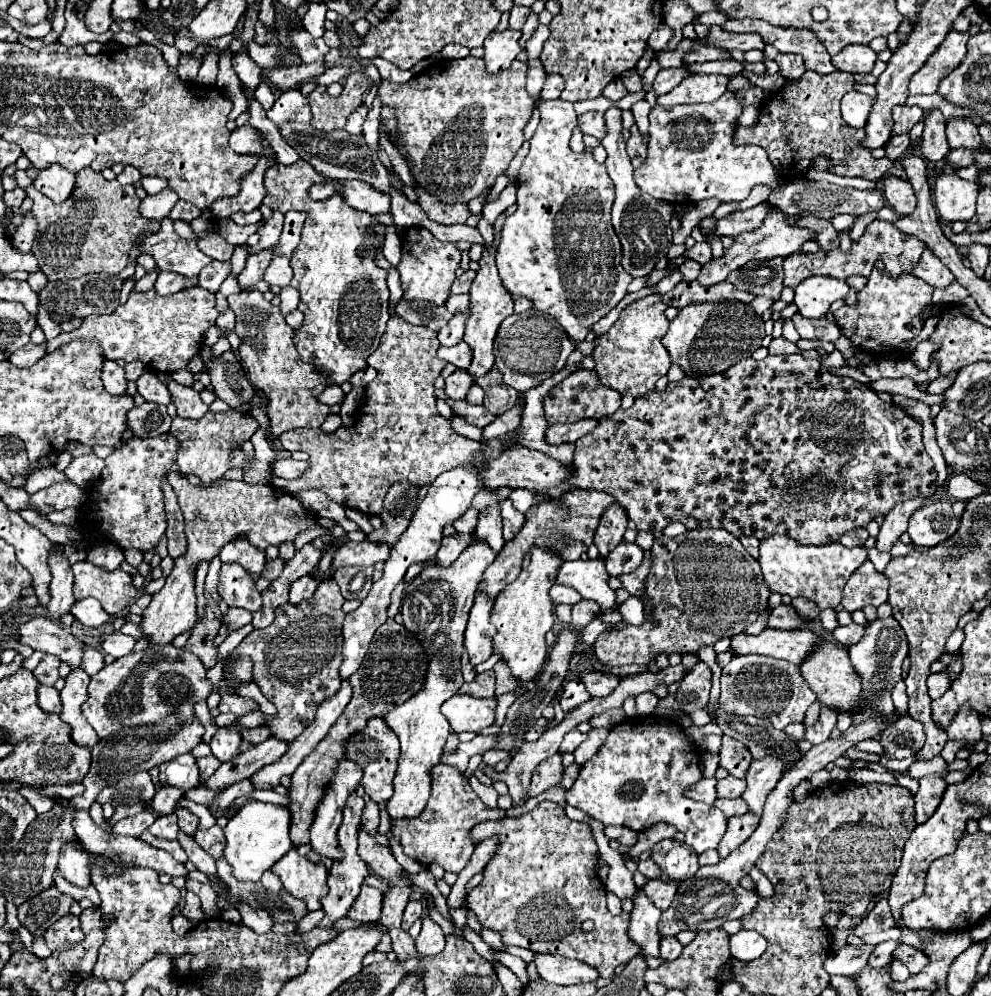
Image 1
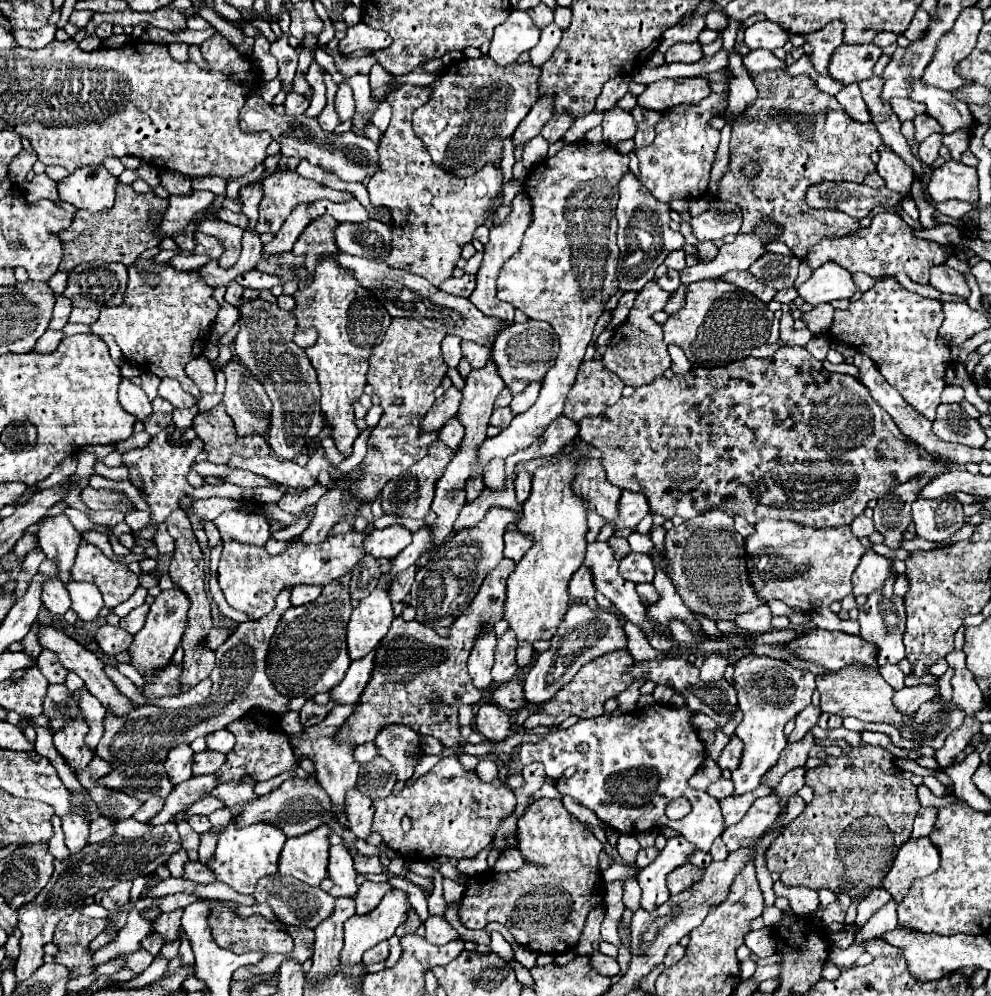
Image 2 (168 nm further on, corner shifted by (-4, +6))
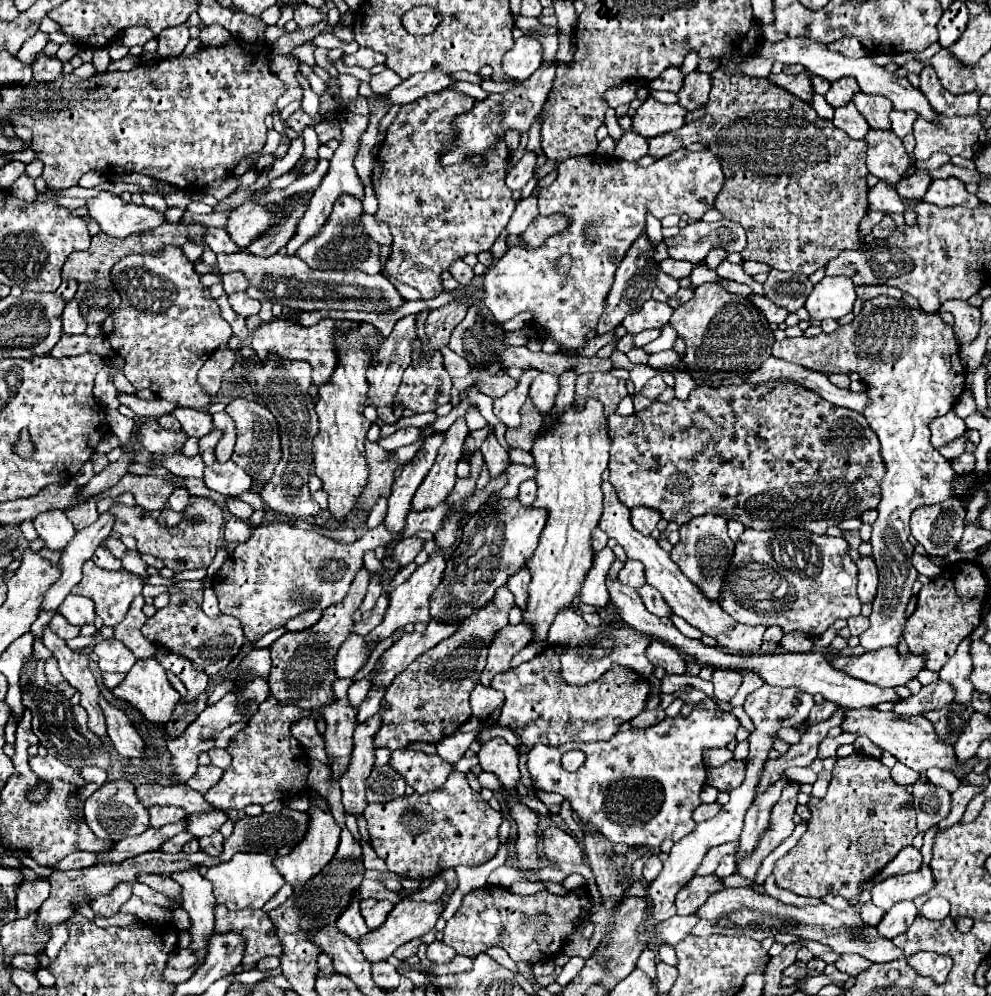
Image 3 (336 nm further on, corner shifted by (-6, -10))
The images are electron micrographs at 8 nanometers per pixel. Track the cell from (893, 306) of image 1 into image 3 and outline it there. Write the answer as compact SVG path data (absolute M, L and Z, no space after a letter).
M878 296L868 302L864 302L862 312L846 326L838 326L832 334L818 334L814 338L784 338L780 342L774 342L772 354L776 358L782 358L786 362L800 364L804 368L816 370L816 372L858 372L862 382L868 386L870 394L870 408L864 410L864 416L870 424L870 428L878 434L882 444L882 458L886 462L886 476L882 480L882 500L878 504L878 520L872 524L872 558L880 572L880 586L876 592L876 598L872 600L872 614L870 614L870 628L860 634L860 646L864 650L880 650L880 648L898 648L898 642L904 632L906 624L906 606L912 596L912 584L918 576L916 568L912 566L912 554L914 548L908 542L910 538L910 526L908 520L912 512L920 506L930 504L942 504L944 500L956 498L954 494L954 482L956 472L936 448L930 444L930 420L944 416L950 412L958 400L958 396L964 390L966 382L966 368L960 362L958 346L954 332L950 326L946 326L940 318L940 314L920 314L916 308L910 308L904 300L894 300L888 296Z

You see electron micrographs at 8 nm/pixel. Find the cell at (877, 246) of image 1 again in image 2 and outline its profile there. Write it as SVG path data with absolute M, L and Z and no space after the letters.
M880 212L872 218L872 224L868 228L858 228L858 232L852 232L842 238L824 238L816 246L810 248L808 258L802 262L808 262L814 270L820 264L836 262L842 268L846 268L850 274L864 272L870 276L882 276L882 274L896 274L904 272L910 276L916 284L928 284L930 280L930 268L946 264L950 252L954 248L950 244L938 246L928 240L920 240L914 236L912 228L896 214L896 212Z

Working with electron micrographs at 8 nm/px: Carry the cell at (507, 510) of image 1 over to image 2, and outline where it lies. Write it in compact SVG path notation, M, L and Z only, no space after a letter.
M510 528L508 534L504 536L506 546L504 546L504 558L510 558L512 562L520 562L522 556L526 554L526 550L530 548L530 538L522 536L522 532L518 528Z

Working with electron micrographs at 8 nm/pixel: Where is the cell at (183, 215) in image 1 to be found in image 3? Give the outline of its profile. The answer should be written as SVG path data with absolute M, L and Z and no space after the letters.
M240 271L223 274L222 282L226 294L232 294L232 292L238 292L238 290L246 290L248 288L248 280L244 278L244 275Z

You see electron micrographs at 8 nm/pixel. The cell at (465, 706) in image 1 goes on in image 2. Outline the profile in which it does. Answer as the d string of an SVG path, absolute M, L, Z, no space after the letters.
M482 704L476 718L476 730L490 742L502 742L510 734L510 718L502 712L502 708L494 704Z

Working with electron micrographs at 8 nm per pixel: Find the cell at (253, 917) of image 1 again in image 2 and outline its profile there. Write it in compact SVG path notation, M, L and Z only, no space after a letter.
M186 862L182 878L192 880L192 882L200 882L200 884L210 884L210 882L214 882L214 874L210 872L210 868L206 868L206 866L200 864L200 862Z

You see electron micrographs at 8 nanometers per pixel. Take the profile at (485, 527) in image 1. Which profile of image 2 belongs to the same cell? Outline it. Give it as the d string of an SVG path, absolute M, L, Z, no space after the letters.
M494 458L484 466L484 482L488 488L502 488L502 476L504 476L502 458Z

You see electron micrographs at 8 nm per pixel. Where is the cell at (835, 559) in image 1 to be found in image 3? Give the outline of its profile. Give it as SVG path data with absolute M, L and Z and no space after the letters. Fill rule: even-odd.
M746 528L740 536L730 570L724 580L724 588L720 594L720 606L740 624L748 626L780 626L784 632L800 630L808 636L820 636L830 624L838 618L850 618L860 614L860 600L856 596L856 562L848 554L850 544L844 538L818 536L798 528L772 528L766 532L758 532ZM768 570L774 576L774 584L768 590ZM778 588L786 588L784 596L778 596Z

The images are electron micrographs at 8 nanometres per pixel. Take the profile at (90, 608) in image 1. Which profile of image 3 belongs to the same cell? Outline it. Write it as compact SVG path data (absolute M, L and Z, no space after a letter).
M66 596L66 600L60 604L58 612L74 626L84 626L92 624L96 620L96 608L94 602L86 596Z

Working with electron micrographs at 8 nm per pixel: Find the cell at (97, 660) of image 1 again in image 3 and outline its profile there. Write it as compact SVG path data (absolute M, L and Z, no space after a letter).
M234 678L234 680L222 681L218 685L216 685L213 692L209 695L207 700L207 705L212 705L218 702L222 697L224 697L227 693L230 692L234 686L236 686L236 680L238 678Z

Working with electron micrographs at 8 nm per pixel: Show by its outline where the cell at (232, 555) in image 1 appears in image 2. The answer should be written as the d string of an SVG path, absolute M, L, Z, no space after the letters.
M222 512L214 520L224 542L238 540L242 544L264 546L272 536L270 524L260 514L242 514L242 512Z

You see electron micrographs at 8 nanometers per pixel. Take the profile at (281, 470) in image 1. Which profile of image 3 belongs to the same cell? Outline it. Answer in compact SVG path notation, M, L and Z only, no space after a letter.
M230 460L226 464L214 462L212 466L206 466L204 484L224 496L238 496L238 494L250 490L254 482L252 482L252 476L248 476L244 470L240 470Z

